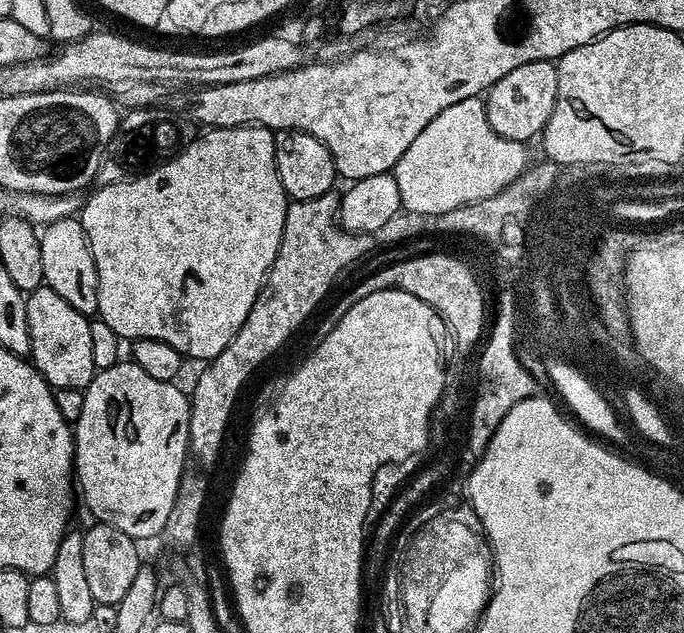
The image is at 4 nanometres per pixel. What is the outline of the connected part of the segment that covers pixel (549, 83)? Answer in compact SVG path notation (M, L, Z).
M551 60L526 62L518 70L510 70L506 78L498 78L483 97L486 118L490 126L504 139L531 142L544 131L546 122L554 110L558 98L558 74L555 63Z

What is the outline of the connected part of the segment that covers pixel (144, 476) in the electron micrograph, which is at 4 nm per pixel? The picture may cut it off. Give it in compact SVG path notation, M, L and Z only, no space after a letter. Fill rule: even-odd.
M117 362L109 368L101 368L96 373L96 377L88 383L87 388L83 389L84 401L82 402L82 414L78 414L78 418L74 422L74 439L76 441L76 459L74 461L74 480L78 485L78 492L84 495L84 504L92 511L92 520L101 524L109 524L118 530L122 530L122 534L132 537L137 542L148 540L151 536L159 537L166 526L166 518L170 518L170 510L174 507L174 498L178 494L178 486L180 479L186 475L184 468L184 459L190 456L188 446L188 435L190 434L190 414L192 406L189 397L179 388L179 383L170 380L159 380L158 378L150 378L150 374L146 374L146 370L142 370L142 366L138 366L134 362Z

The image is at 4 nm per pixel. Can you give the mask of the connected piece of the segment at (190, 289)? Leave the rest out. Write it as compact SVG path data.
M243 124L241 128L214 128L197 135L192 145L177 151L175 155L173 160L168 160L165 164L158 165L159 163L157 163L155 166L133 175L129 179L133 179L129 184L121 182L97 187L97 192L89 200L83 201L78 219L80 225L86 230L88 245L94 254L94 266L98 274L99 319L104 320L106 326L110 326L110 330L114 330L114 334L119 336L121 341L157 340L166 342L170 346L174 346L174 350L178 350L181 357L188 359L189 356L192 360L207 362L218 354L222 354L222 350L226 350L226 346L230 346L230 342L238 334L242 322L246 322L246 314L250 314L260 289L264 286L264 278L278 254L278 246L282 242L282 230L286 222L286 210L290 201L278 178L276 137L273 129L250 124Z

